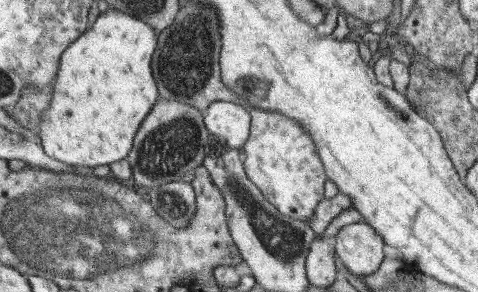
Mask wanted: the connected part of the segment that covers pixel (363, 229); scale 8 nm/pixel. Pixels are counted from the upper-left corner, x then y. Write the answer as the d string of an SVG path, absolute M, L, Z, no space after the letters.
M366 221L343 226L335 240L338 257L354 274L374 274L384 262L385 240Z

